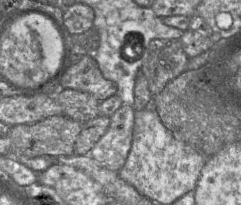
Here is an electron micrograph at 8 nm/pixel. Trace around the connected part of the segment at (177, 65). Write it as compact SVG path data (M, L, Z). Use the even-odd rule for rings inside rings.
M154 39L143 45L141 58L141 72L147 78L152 97L183 73L189 61L181 47L180 39Z

